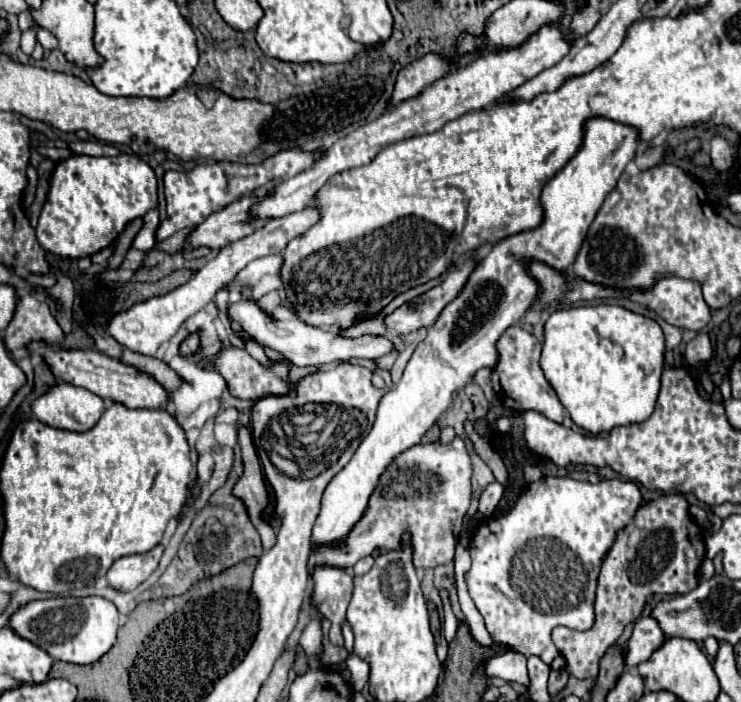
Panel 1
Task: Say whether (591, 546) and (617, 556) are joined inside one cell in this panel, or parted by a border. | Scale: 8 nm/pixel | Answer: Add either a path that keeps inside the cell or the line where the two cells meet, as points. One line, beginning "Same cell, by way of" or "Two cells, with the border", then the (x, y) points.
Two cells, with the border (595, 606), (597, 578), (603, 560), (607, 552), (613, 547), (617, 534), (623, 528), (633, 523), (636, 513), (639, 511), (639, 508), (642, 508)

